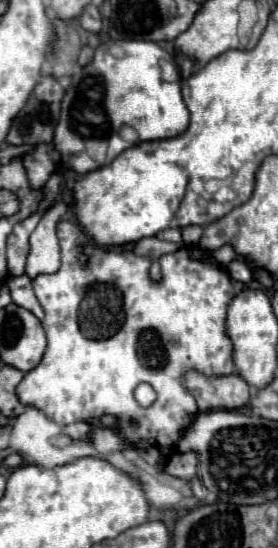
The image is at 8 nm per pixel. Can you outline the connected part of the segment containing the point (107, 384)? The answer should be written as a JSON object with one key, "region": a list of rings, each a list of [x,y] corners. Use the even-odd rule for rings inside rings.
{"region":[[[59,221],[57,237],[61,245],[61,269],[51,275],[39,275],[33,279],[35,295],[45,311],[43,329],[47,333],[47,351],[41,363],[25,373],[17,387],[19,401],[41,409],[51,421],[55,421],[71,439],[89,441],[91,425],[87,419],[101,417],[105,413],[117,415],[121,425],[115,429],[125,441],[137,447],[137,453],[153,467],[163,467],[175,453],[175,441],[181,431],[197,417],[197,405],[193,395],[183,387],[183,375],[187,371],[199,371],[203,375],[231,375],[235,373],[233,343],[227,335],[227,307],[235,295],[229,273],[207,259],[193,259],[189,247],[181,247],[173,253],[161,255],[159,263],[163,279],[153,283],[149,279],[151,261],[133,255],[133,251],[115,251],[93,245],[77,223]],[[77,245],[83,247],[87,263],[79,261]],[[139,383],[149,383],[157,399],[149,407],[141,407],[133,391]]]}

